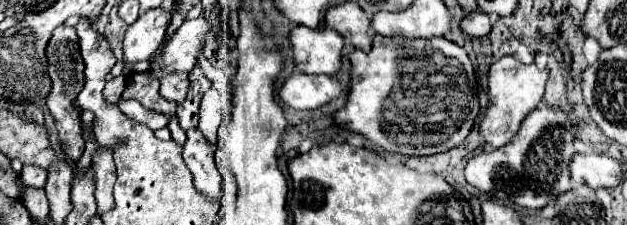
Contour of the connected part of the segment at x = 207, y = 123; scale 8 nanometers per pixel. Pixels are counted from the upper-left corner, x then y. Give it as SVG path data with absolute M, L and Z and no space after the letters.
M210 89L208 93L204 93L202 103L200 103L200 133L204 137L208 137L210 145L218 143L218 127L222 123L224 113L230 111L230 103L226 99L220 97L218 91Z

